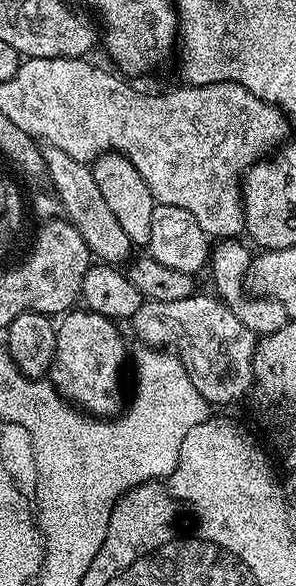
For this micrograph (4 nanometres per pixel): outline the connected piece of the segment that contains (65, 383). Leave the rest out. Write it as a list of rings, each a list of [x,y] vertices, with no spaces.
[[[87,307],[69,309],[56,325],[56,350],[50,370],[52,385],[65,401],[94,417],[114,417],[126,401],[126,393],[120,390],[120,372],[124,360],[127,357],[129,360],[130,349],[128,353],[120,329],[117,322],[91,313]]]

